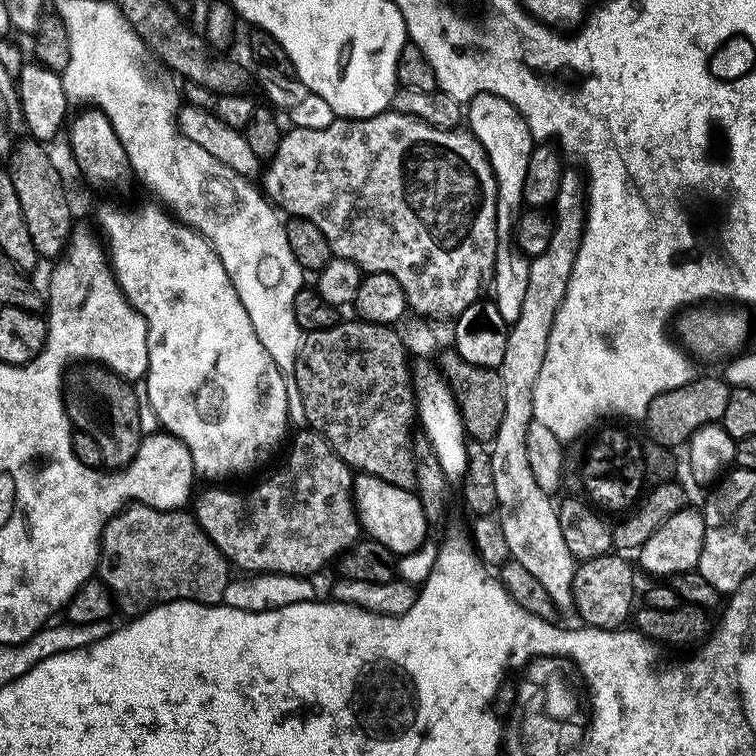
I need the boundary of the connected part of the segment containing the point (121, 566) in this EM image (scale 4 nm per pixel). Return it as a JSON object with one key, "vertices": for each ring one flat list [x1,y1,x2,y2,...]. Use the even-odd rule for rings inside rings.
{"vertices":[[133,503,124,509,123,512,116,513,108,521,108,527,104,530,102,537,102,555,98,565,99,575,104,575,104,580,110,587,114,588,118,595,128,604,133,604,136,610,147,610,156,607,157,604,168,604,172,600,196,600,200,604,222,604,225,603,230,577,228,577,230,562,218,550,218,546,202,530,202,526,196,521,195,515,188,510,165,510,162,508,151,508,145,504]]}

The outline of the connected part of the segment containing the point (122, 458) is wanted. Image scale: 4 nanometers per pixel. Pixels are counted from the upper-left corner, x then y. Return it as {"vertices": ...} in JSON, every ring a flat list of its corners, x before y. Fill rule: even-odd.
{"vertices":[[95,362,77,363,67,369,63,378,64,412,68,415,73,429,90,434,90,438,94,438,94,442,98,442,98,446,102,450,104,464,112,470,123,468,125,464,135,458,140,449,142,439,142,431,140,432,140,404,142,408,142,400,141,397,140,400,136,397,136,392,132,388,135,387,114,370]]}

